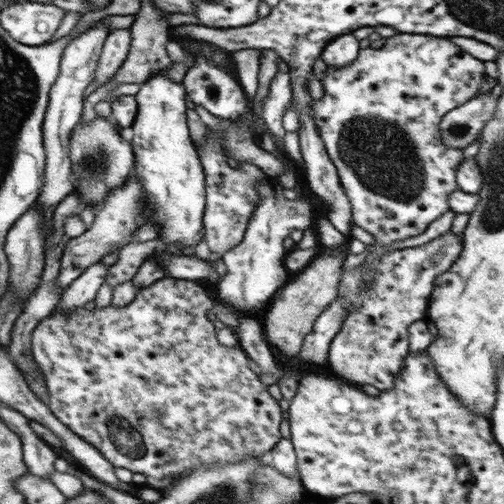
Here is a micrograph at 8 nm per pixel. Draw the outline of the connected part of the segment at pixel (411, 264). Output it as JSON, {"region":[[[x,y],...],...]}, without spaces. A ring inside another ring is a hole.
{"region":[[[452,231],[438,236],[434,240],[421,246],[396,249],[387,255],[382,255],[375,264],[373,283],[365,287],[365,264],[354,268],[353,271],[343,271],[338,285],[337,298],[347,298],[353,306],[353,311],[343,320],[342,330],[334,336],[329,347],[328,358],[331,373],[338,379],[357,386],[366,384],[375,386],[379,392],[392,391],[394,381],[402,371],[404,357],[408,355],[409,333],[408,328],[412,322],[426,320],[429,298],[433,291],[436,277],[446,272],[452,263],[458,258],[463,248],[463,234],[457,235]]]}

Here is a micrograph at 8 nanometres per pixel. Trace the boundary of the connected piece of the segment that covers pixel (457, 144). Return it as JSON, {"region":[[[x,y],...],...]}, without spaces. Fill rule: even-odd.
{"region":[[[497,89],[491,90],[448,111],[439,124],[442,144],[450,149],[464,149],[476,141],[488,119],[493,118],[497,98]]]}

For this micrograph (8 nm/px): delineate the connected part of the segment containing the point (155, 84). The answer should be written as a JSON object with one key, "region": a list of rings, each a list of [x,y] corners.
{"region":[[[166,70],[157,72],[145,83],[142,83],[137,94],[137,115],[131,124],[133,131],[133,155],[135,156],[135,178],[143,188],[140,197],[140,215],[159,228],[159,235],[164,244],[171,248],[181,248],[181,254],[195,254],[198,244],[203,240],[203,214],[205,211],[205,174],[195,142],[190,137],[186,118],[187,92],[182,83],[174,82],[166,75]]]}

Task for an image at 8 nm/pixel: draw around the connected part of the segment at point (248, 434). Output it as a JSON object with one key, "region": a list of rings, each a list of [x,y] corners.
{"region":[[[166,276],[150,286],[143,287],[136,293],[134,300],[126,306],[109,305],[102,309],[96,307],[92,311],[81,306],[72,312],[51,313],[38,323],[31,341],[33,360],[47,385],[48,409],[72,432],[97,448],[114,468],[126,468],[132,473],[145,474],[146,486],[158,491],[169,488],[182,475],[188,475],[200,467],[210,469],[218,465],[226,465],[226,463],[238,463],[241,458],[267,456],[271,448],[274,448],[283,438],[280,435],[280,422],[283,420],[282,408],[279,402],[268,393],[268,386],[264,385],[259,376],[248,367],[248,356],[244,350],[239,346],[226,348],[219,344],[214,323],[208,319],[208,312],[213,311],[214,303],[213,296],[208,293],[204,284]]]}

